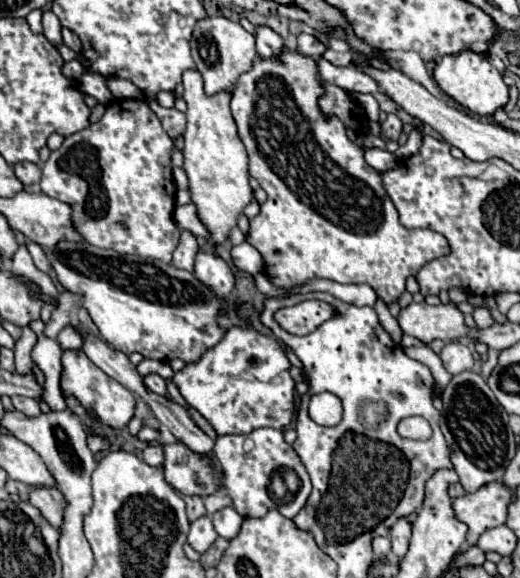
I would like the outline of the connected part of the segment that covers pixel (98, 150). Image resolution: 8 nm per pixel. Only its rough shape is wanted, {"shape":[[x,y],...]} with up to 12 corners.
{"shape":[[112,100],[42,168],[88,244],[170,262],[172,138]]}

